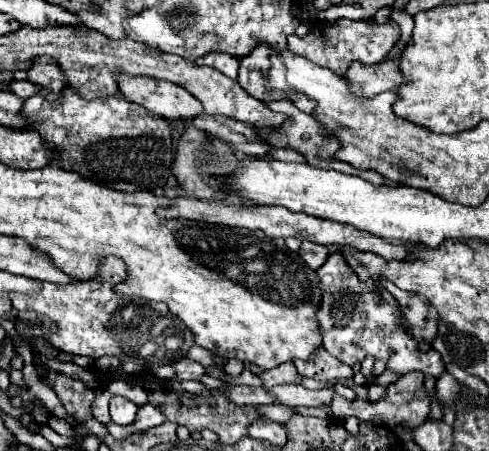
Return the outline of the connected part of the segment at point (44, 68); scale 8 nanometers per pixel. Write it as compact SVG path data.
M39 57L39 61L31 69L27 69L27 73L31 83L45 87L51 93L61 93L61 89L67 85L67 77L53 57Z

